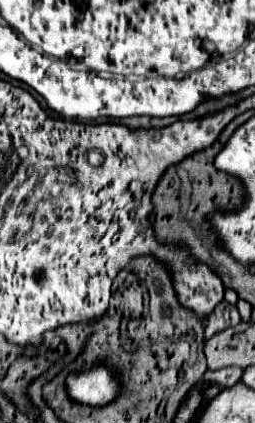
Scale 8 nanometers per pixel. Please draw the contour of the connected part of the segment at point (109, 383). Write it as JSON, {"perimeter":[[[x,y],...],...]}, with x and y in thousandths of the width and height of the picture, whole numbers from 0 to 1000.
{"perimeter":[[[380,863],[373,872],[263,891],[263,924],[286,948],[341,957],[420,957],[459,939],[459,901],[435,872]]]}

